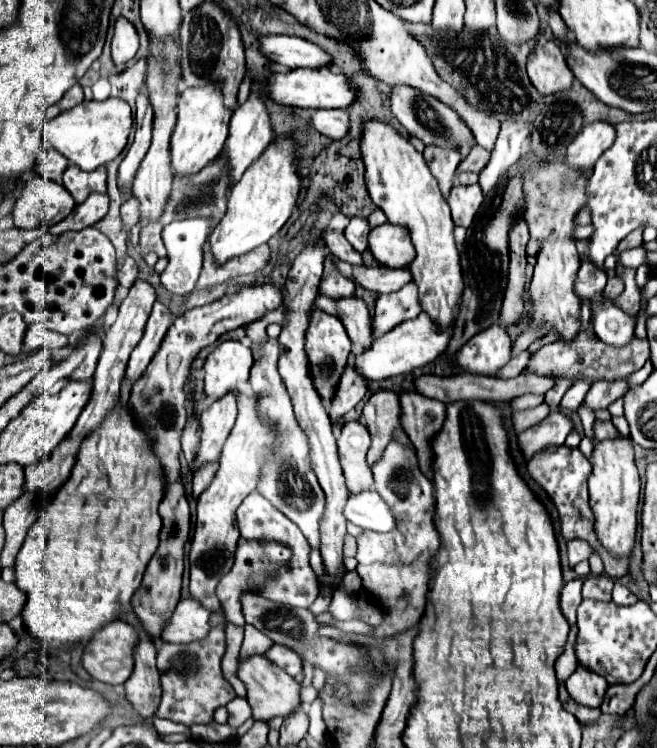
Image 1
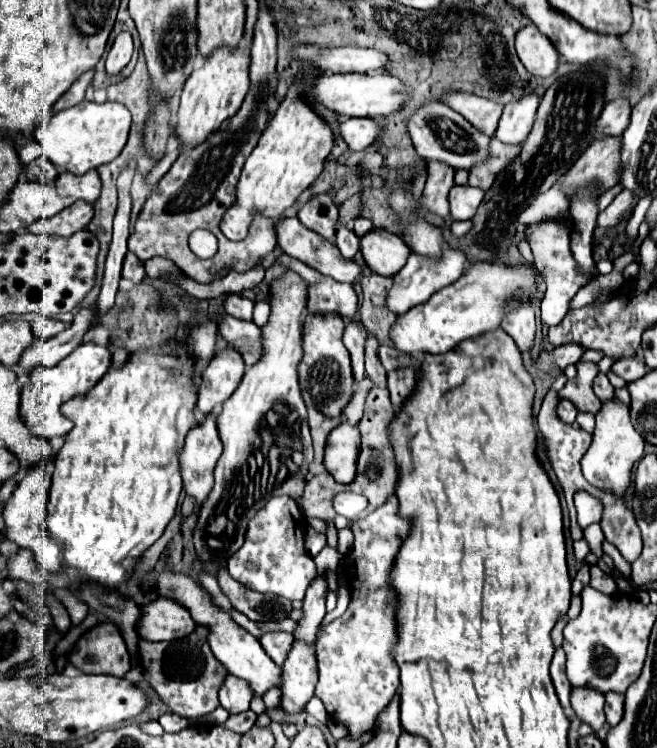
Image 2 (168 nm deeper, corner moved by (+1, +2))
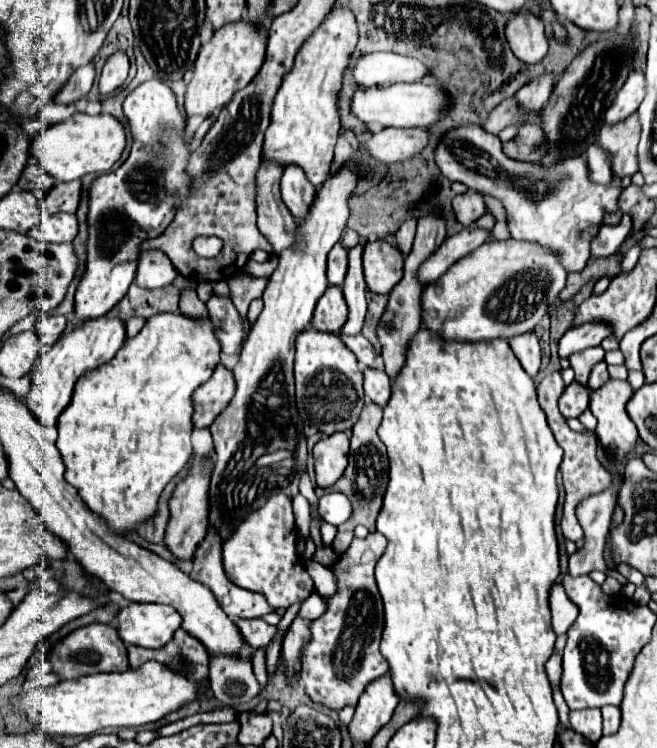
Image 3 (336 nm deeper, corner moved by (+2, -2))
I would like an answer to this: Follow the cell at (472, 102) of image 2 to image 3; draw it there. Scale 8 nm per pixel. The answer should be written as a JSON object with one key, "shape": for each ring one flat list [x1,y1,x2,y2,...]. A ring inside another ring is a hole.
{"shape":[[508,98,504,102,500,102,492,112,490,116,486,118,486,122,482,124,482,128,490,134,498,134,500,130,504,130,506,126,518,122,522,118,520,110,518,110,518,104,514,98]]}

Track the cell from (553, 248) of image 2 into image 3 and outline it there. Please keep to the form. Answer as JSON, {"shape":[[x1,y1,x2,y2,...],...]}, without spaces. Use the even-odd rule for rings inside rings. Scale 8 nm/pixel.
{"shape":[[458,126,448,130,440,138,434,158,440,172,452,182,462,182,480,194,492,194,502,200,512,238,534,242,550,250,566,272,582,272,586,268,590,240,598,234,604,214,618,210,618,196,622,192,620,178,614,176,608,186,590,182,588,166,582,158,566,158,552,168,514,162,502,154,502,142,480,126],[540,182,548,184,546,192,536,190]]}

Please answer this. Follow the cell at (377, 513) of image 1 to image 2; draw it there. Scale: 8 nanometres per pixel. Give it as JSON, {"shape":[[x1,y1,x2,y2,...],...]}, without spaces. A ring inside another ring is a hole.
{"shape":[[339,492,333,496,333,510,347,520,359,516,367,508,367,498,353,492]]}

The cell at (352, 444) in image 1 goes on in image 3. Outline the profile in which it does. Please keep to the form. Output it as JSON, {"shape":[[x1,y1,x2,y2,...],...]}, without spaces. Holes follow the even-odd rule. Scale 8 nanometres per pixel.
{"shape":[[344,432,322,438,314,446,314,466,316,466,316,484,320,488,330,488,338,478,342,478,348,466,350,440]]}

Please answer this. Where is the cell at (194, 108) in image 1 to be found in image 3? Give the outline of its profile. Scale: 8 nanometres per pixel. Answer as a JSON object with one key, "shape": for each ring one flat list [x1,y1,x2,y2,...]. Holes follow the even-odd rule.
{"shape":[[244,20,216,30,214,36,200,48,200,54,194,62,194,74,184,96,186,116,190,118,194,114,202,114,204,118,212,118,216,112,220,112,230,102,230,98,238,90,246,88,258,74,260,66,264,64,264,50,266,46,262,34]]}

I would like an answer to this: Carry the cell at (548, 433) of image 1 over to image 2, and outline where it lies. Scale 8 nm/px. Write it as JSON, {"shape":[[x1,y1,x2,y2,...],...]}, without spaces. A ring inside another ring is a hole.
{"shape":[[561,400,559,406,557,406,557,414,559,414,559,418,563,418,563,422,569,422,569,424,575,422,577,412,579,412,579,410,575,408,575,404,573,404,571,400]]}

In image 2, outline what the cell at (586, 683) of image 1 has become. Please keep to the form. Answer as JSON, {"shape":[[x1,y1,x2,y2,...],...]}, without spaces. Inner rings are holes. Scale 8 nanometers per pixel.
{"shape":[[579,688,571,692,571,706,575,710,575,716,593,728,593,732,599,732,605,724,605,712,603,712,605,696,589,690,589,688]]}

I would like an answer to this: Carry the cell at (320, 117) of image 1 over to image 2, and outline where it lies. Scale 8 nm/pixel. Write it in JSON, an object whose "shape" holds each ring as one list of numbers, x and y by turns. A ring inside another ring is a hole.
{"shape":[[347,118,341,120,341,136,351,150,365,150,383,132,383,124,373,118]]}

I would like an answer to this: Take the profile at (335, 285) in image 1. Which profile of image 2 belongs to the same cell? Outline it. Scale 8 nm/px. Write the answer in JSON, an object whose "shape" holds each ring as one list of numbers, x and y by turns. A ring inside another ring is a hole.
{"shape":[[281,254,275,262,299,272,311,284,309,302,307,302,309,312,313,312,313,314,333,312,333,314,347,316,347,318,353,318,357,314,357,294,351,284,337,282,331,276,323,276,317,270,309,268,307,264,299,262,297,258,291,258,287,254]]}

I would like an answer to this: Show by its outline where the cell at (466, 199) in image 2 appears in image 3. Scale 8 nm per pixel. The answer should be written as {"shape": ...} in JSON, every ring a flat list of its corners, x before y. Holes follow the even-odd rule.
{"shape":[[468,190,468,192,460,194,460,196,454,196,452,198,452,208,454,208,454,218,462,226,474,224,486,212,482,194,478,194,474,190]]}

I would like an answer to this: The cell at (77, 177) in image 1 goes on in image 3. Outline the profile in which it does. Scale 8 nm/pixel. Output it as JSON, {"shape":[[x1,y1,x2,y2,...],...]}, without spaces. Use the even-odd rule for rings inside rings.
{"shape":[[58,182,48,194,46,194,46,208,50,214,56,212,76,212,80,202,80,190,82,182]]}

